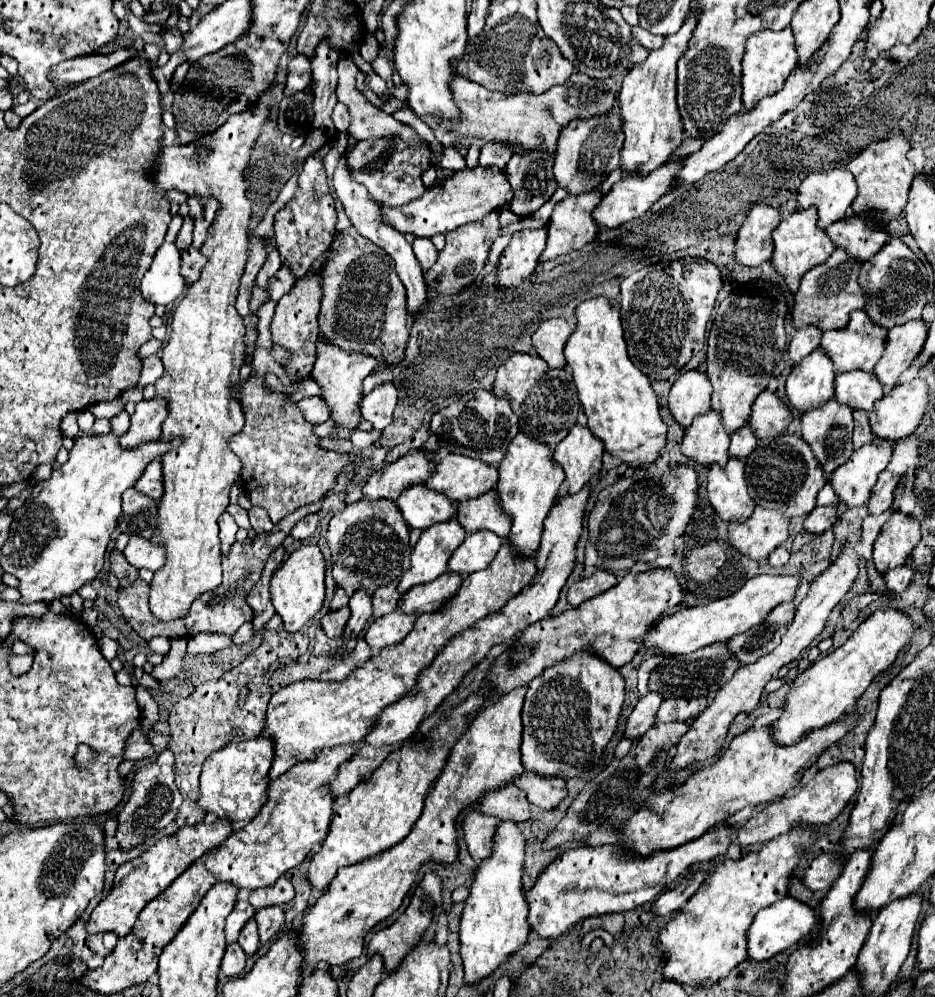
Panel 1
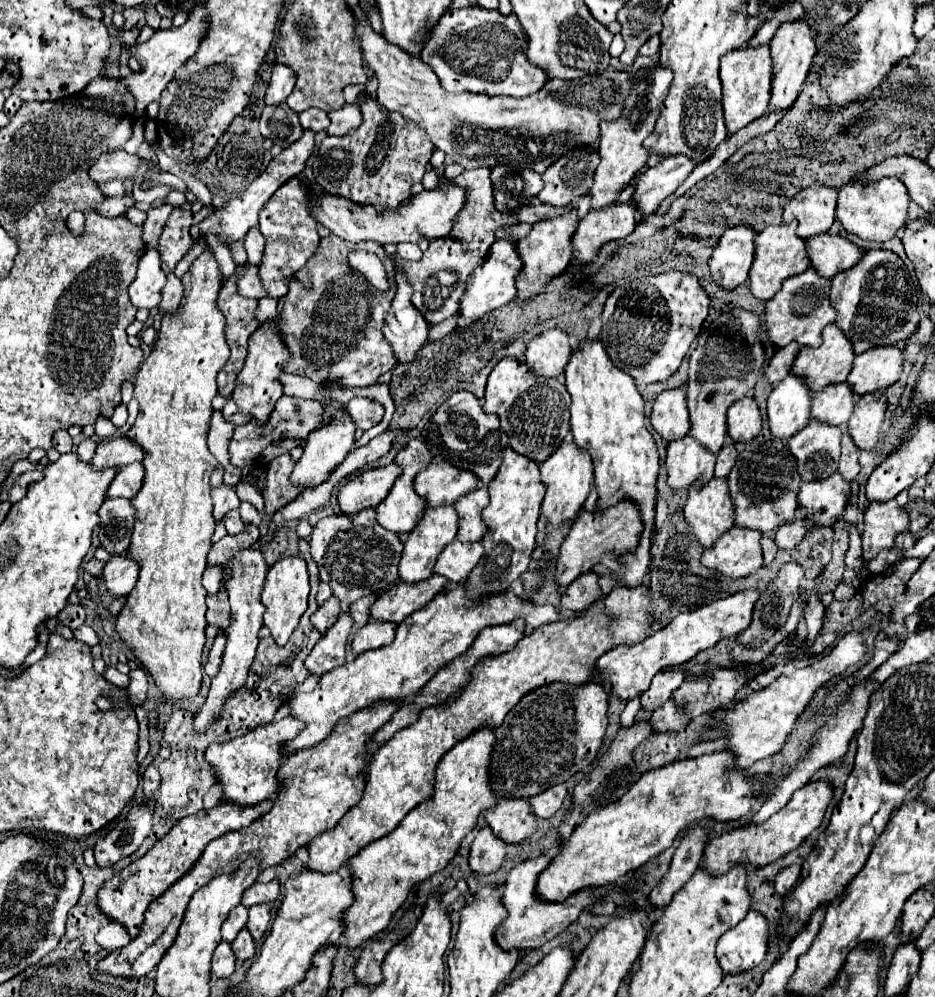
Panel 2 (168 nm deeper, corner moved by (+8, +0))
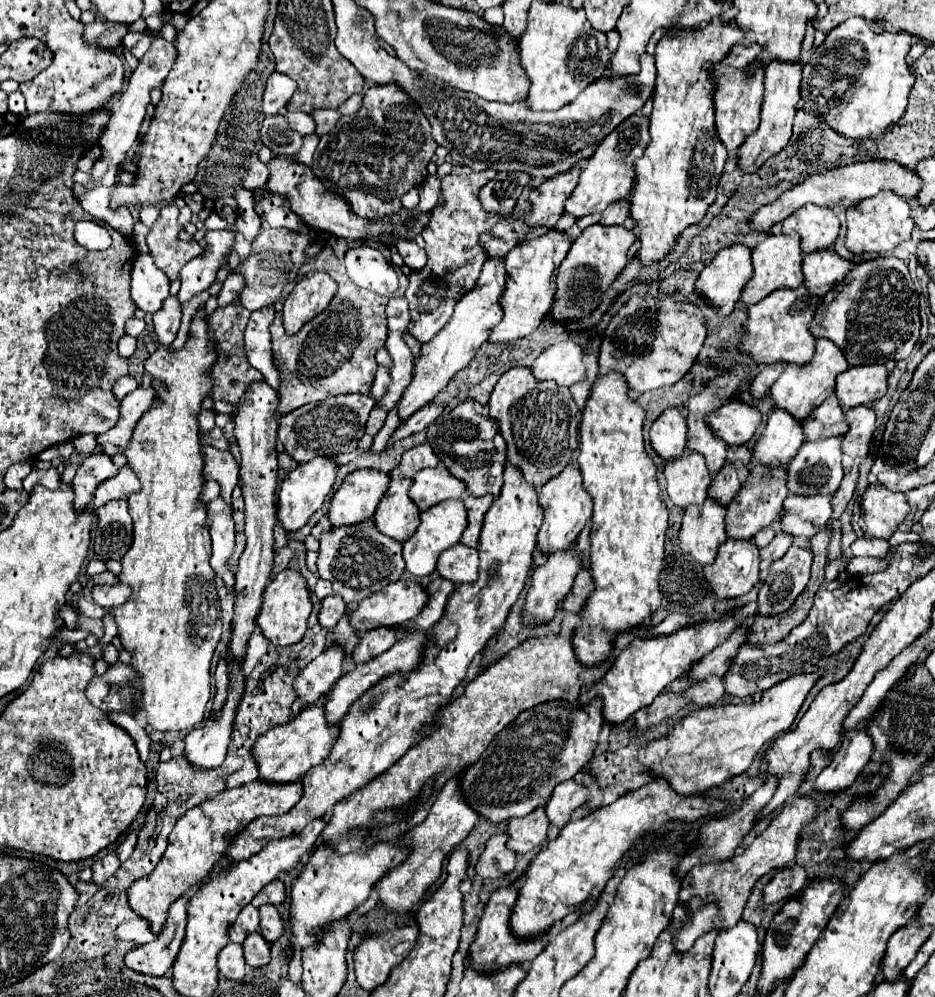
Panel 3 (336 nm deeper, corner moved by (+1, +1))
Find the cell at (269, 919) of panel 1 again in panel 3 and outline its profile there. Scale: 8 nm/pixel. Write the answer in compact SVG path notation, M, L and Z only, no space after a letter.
M264 905L260 907L260 933L262 937L272 943L276 941L284 931L284 925L282 925L282 919L280 919L280 913L276 911L274 905Z

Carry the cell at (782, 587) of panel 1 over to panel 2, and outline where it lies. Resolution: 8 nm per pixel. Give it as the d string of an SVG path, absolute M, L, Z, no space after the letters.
M757 590L737 592L729 598L711 602L693 612L679 614L673 622L669 622L665 628L657 630L655 634L647 636L643 642L637 642L633 646L617 646L609 650L595 662L599 682L607 682L621 702L629 702L641 696L649 688L651 678L657 672L687 662L689 658L697 656L697 652L715 646L725 636L737 636L739 632L743 632L751 622L751 612L757 598L759 598Z

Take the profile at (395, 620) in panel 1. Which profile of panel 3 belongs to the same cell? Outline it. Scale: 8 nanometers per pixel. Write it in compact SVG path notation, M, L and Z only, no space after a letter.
M380 627L372 629L362 635L360 643L352 651L352 657L356 663L364 663L368 659L374 659L376 655L388 651L396 643L396 631L392 627Z

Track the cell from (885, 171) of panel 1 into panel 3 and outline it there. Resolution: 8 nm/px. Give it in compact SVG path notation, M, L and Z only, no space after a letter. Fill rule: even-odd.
M880 191L876 197L864 199L858 205L852 205L846 209L846 247L860 255L860 253L876 253L886 255L902 241L910 239L910 233L914 229L914 219L910 217L910 207L904 197L900 197L894 191ZM896 239L896 245L894 245Z

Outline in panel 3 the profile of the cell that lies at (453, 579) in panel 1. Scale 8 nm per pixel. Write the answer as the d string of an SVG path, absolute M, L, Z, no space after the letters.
M400 579L400 581L384 587L384 591L378 591L376 595L370 595L362 603L358 603L354 613L350 615L350 623L358 629L360 635L370 629L378 629L378 627L400 627L400 625L416 619L426 603L428 603L426 587L422 587L410 579Z

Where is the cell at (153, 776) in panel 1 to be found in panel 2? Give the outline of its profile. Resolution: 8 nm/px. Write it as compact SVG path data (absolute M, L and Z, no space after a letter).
M155 800L131 806L129 814L125 814L125 822L117 822L103 838L97 840L93 848L97 866L113 866L121 858L133 854L143 844L153 828L153 808Z

